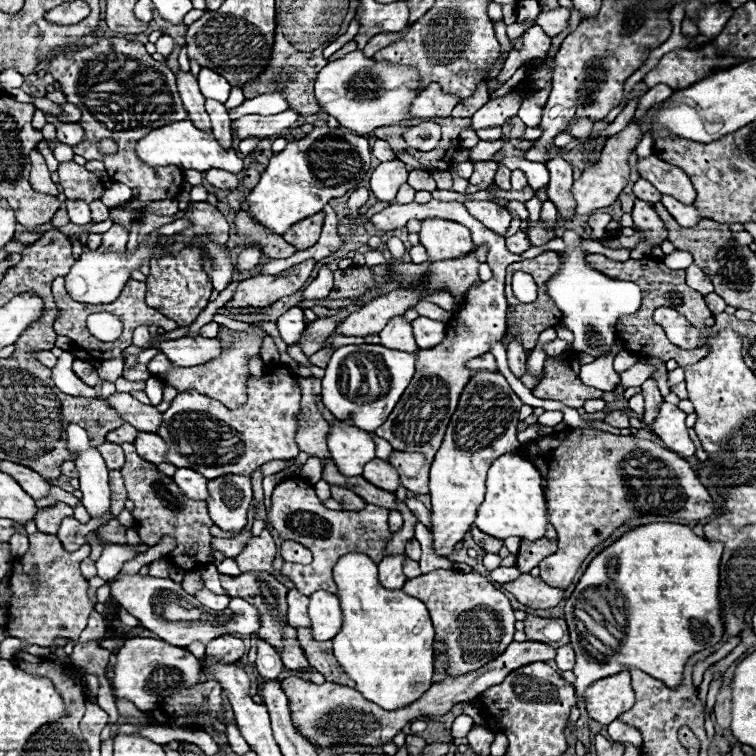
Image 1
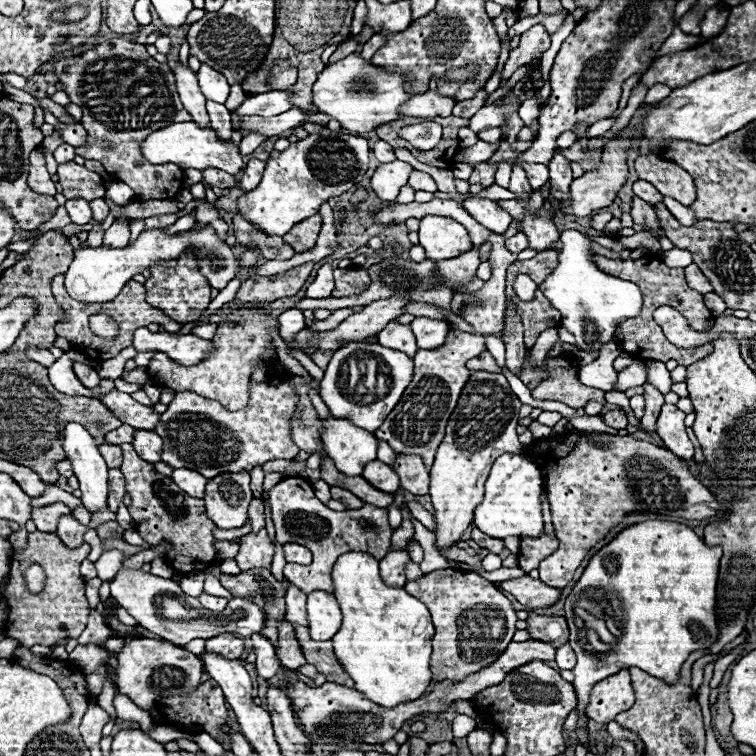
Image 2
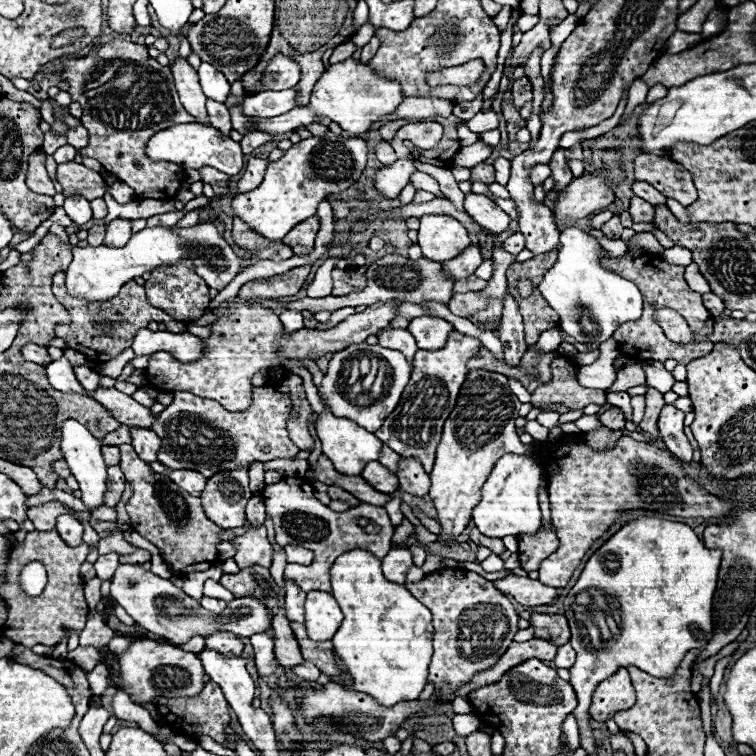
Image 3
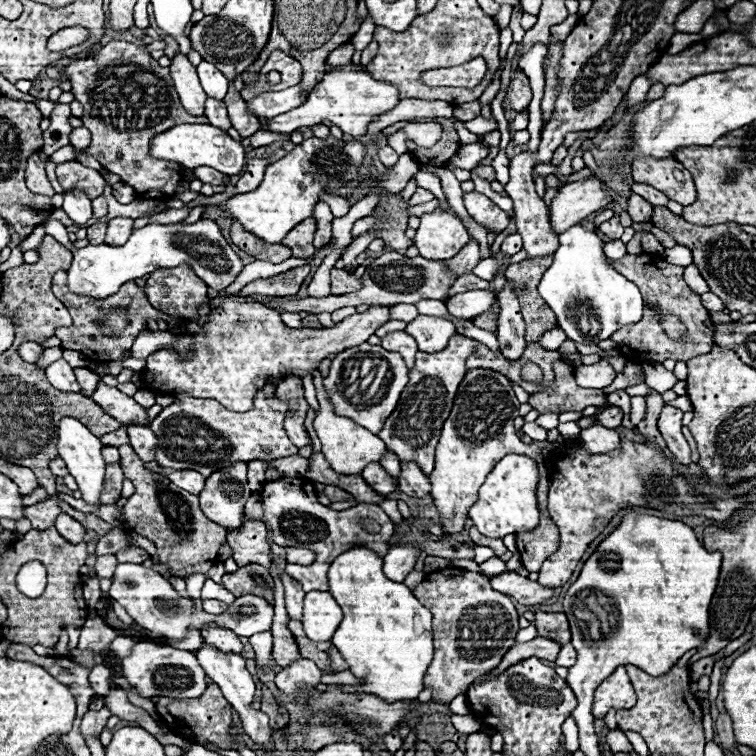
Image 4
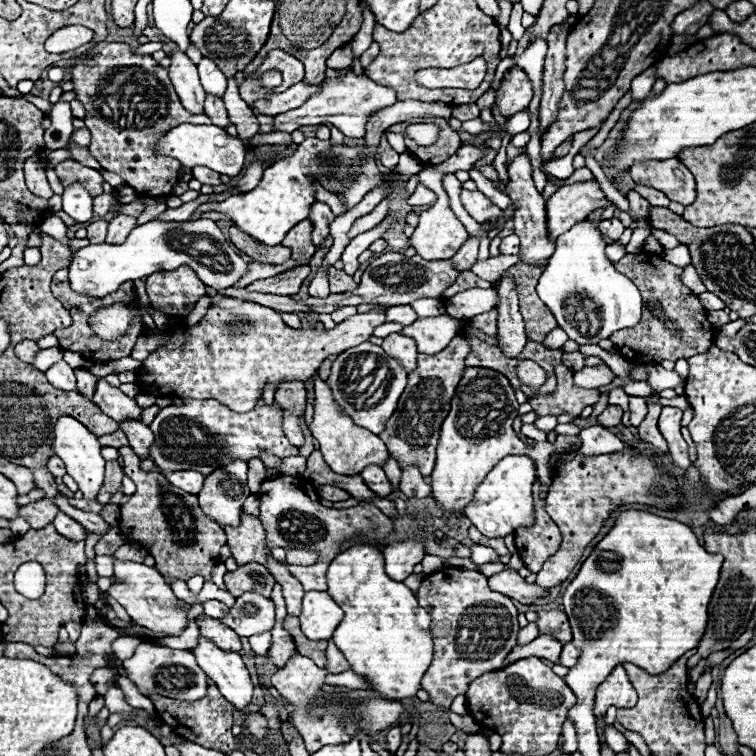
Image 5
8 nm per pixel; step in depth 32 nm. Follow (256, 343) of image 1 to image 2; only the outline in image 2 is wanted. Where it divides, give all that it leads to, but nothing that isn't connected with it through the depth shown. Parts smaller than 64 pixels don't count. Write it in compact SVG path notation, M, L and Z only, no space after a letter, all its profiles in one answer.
M242 306L236 310L230 310L230 320L236 322L236 326L228 326L224 322L218 324L216 334L212 338L214 352L202 360L200 364L192 366L180 366L170 356L164 356L164 352L156 352L154 358L148 364L148 374L154 384L160 388L172 388L174 392L196 392L204 398L218 400L228 410L240 410L248 406L250 400L250 376L256 366L272 366L278 364L278 358L272 354L272 330L278 332L278 318L270 314L270 310L264 308L252 308Z

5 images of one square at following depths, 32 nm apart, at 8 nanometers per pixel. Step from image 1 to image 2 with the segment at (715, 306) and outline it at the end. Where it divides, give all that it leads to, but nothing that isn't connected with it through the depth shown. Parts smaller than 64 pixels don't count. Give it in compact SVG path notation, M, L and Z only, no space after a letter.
M714 292L704 294L704 304L706 304L706 308L712 312L712 316L720 316L720 314L726 310L724 300L720 300L720 296L716 296Z

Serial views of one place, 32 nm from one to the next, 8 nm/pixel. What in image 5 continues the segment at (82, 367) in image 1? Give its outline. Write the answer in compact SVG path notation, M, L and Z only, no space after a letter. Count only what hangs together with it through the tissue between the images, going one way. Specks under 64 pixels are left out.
M76 368L76 378L78 378L78 392L80 392L86 400L92 400L98 378L96 378L94 374L90 374L88 370L82 370L82 368Z

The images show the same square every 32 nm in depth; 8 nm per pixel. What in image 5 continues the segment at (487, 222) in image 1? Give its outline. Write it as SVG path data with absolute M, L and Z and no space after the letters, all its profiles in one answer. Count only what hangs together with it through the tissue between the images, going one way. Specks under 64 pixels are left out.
M464 190L460 192L460 200L466 208L466 212L476 220L476 222L490 222L502 216L502 210L498 206L494 206L482 192L478 190Z

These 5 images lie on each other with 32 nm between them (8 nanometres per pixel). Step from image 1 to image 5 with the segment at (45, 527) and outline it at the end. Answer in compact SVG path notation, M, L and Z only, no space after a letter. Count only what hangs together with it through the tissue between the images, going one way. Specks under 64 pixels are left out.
M38 500L38 502L30 502L26 506L20 506L18 512L34 530L38 530L38 528L44 528L46 524L50 524L54 520L56 512L60 512L60 510L52 500Z

